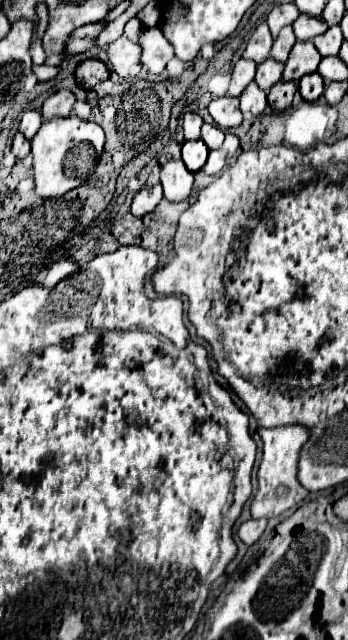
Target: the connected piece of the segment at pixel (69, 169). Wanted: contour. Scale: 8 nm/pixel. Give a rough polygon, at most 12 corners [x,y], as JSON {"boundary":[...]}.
{"boundary":[[77,116],[31,138],[35,194],[85,184],[105,132]]}

